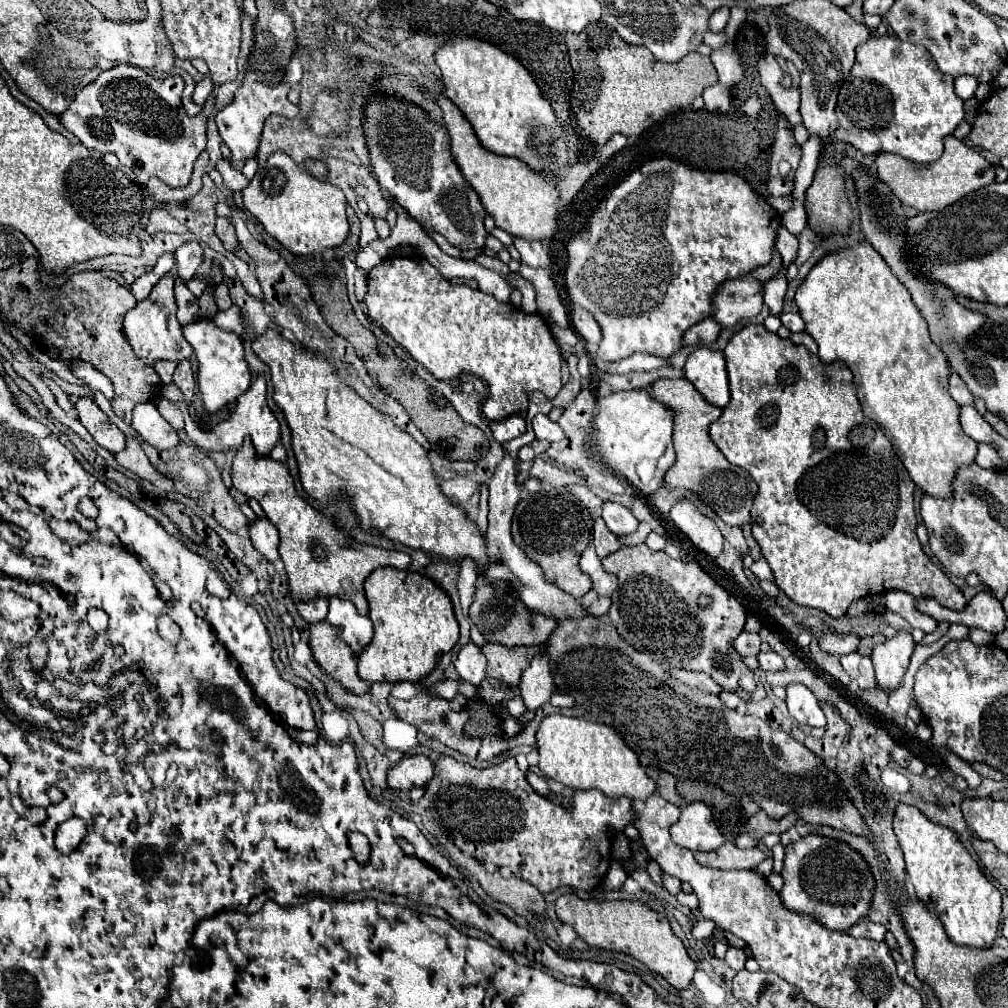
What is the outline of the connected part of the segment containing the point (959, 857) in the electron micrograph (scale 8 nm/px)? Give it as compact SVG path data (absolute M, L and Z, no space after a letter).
M899 804L893 816L893 830L905 856L905 868L919 900L935 900L933 910L951 942L989 948L997 938L1001 918L1001 892L983 876L979 864L971 858L957 834L941 824L931 822L919 808Z

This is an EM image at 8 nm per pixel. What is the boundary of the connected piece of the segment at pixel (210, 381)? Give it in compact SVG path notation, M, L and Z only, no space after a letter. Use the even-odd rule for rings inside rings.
M195 320L183 328L183 334L197 356L197 386L201 392L203 406L209 412L217 412L225 404L235 402L251 384L251 372L243 356L241 340L235 334L217 328L213 320Z

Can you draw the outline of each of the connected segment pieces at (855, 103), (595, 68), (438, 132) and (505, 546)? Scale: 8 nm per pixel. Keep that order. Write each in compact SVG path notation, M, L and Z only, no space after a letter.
M891 36L869 38L857 48L855 64L837 100L837 142L847 142L863 154L893 152L911 162L929 164L943 154L943 138L961 124L963 100L953 92L953 76L943 74L927 48Z
M593 22L581 34L565 34L573 68L573 88L569 92L571 124L583 142L603 146L613 134L639 136L671 110L689 106L707 86L717 82L717 72L699 52L691 52L675 64L653 58L645 46L627 44L605 22Z
M373 96L365 110L363 128L375 180L395 196L397 204L401 204L411 218L437 230L459 250L485 248L487 230L483 218L487 212L451 158L449 136L443 124L433 124L415 104Z
M509 454L503 456L501 464L497 466L487 486L489 486L489 528L485 534L487 554L489 554L489 568L485 572L487 580L489 582L509 582L517 590L519 598L525 602L527 608L541 612L545 616L551 616L551 618L585 616L585 610L577 604L577 600L565 594L563 590L559 590L555 584L549 584L543 576L541 566L533 562L511 538L511 520L513 520L515 506L519 502L519 486L515 482L515 460Z

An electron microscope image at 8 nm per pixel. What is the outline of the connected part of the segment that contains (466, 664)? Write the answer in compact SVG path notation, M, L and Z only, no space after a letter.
M473 642L465 644L465 646L459 650L459 656L457 656L457 660L455 660L457 674L459 674L463 680L467 680L467 682L471 682L471 684L475 684L475 686L479 686L479 684L487 678L485 666L487 666L487 658L485 658L485 654L481 652L481 648L475 646Z

